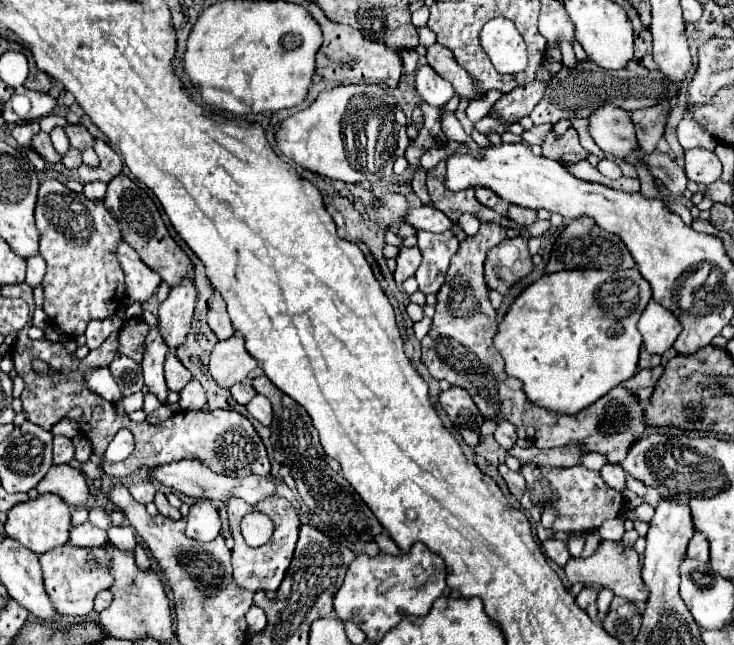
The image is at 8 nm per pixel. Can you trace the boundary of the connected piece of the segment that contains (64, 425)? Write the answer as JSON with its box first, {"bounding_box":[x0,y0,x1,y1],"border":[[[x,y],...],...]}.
{"bounding_box":[52,419,80,439],"border":[[[62,419],[62,421],[58,421],[58,425],[52,427],[52,435],[66,435],[66,437],[70,437],[70,439],[72,439],[78,431],[80,431],[80,429],[78,429],[78,423],[72,421],[72,419]]]}

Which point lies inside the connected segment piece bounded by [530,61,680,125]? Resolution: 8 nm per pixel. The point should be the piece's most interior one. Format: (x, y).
(573, 92)

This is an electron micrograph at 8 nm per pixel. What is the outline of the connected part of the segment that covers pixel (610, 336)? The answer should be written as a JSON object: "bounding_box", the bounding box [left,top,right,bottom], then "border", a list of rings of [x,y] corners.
{"bounding_box":[494,269,652,413],"border":[[[573,269],[562,270],[550,275],[544,275],[540,277],[538,281],[534,281],[530,287],[526,287],[526,291],[512,303],[512,307],[508,309],[504,321],[500,323],[498,327],[498,335],[494,337],[494,345],[498,351],[502,351],[502,357],[506,361],[506,373],[510,377],[516,377],[516,379],[522,379],[524,381],[524,393],[530,401],[534,401],[536,405],[540,407],[546,407],[554,413],[578,413],[582,411],[584,407],[592,405],[594,401],[598,401],[602,395],[606,395],[610,389],[614,389],[616,385],[624,383],[626,379],[634,377],[636,373],[636,365],[638,365],[638,355],[640,355],[640,347],[642,347],[642,335],[636,327],[644,307],[648,305],[652,297],[652,289],[650,285],[646,283],[646,279],[640,275],[638,269],[630,269],[630,271],[616,271],[616,273],[608,273],[608,271],[600,271],[600,269]]]}

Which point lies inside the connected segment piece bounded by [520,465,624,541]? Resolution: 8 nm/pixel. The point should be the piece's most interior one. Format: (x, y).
(581, 495)

